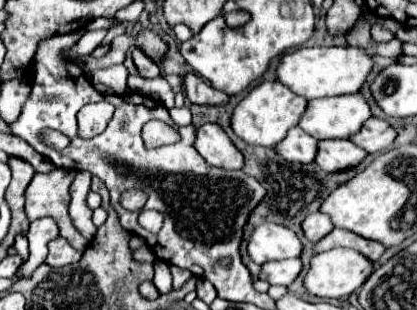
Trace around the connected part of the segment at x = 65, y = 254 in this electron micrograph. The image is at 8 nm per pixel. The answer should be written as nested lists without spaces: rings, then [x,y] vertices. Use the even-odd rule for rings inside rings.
[[[57,237],[49,243],[49,255],[47,255],[45,263],[51,267],[65,267],[79,259],[81,259],[81,253],[73,251],[73,247],[63,237]],[[73,253],[75,253],[75,257],[73,257]]]

